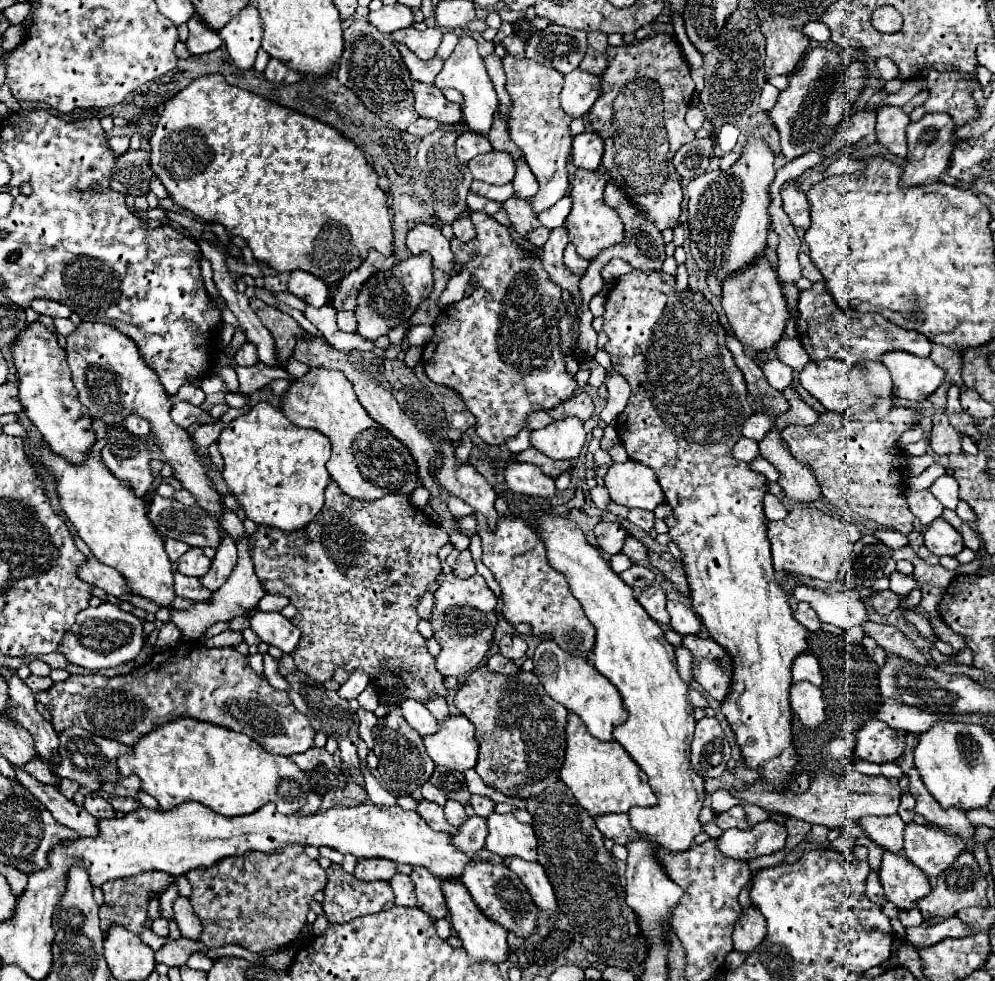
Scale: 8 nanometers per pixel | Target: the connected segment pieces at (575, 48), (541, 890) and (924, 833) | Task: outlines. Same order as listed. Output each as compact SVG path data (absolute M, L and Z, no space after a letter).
M548 24L544 30L538 30L526 46L526 58L538 60L542 64L550 64L552 68L556 68L562 74L572 72L572 68L576 68L582 58L586 54L586 32L584 30L576 30L576 28L566 28L566 26L558 26L558 24Z
M508 856L502 860L514 874L520 876L522 884L528 888L528 892L538 908L542 908L542 910L556 910L558 908L554 890L548 882L548 876L538 862L528 862L518 856Z
M916 822L906 824L904 854L912 864L922 868L928 878L946 870L962 850L962 840L956 840L938 828L920 826Z

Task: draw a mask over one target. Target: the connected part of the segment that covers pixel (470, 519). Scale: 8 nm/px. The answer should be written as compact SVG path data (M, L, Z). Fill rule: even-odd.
M464 516L462 520L456 522L456 526L458 526L458 530L460 530L462 534L466 534L466 536L476 534L476 518L474 518L474 516Z

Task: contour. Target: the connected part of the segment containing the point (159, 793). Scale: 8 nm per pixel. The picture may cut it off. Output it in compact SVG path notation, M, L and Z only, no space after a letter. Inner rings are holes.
M194 718L172 720L140 736L140 740L132 746L132 752L118 758L118 770L122 774L140 776L142 790L154 796L162 810L172 810L174 806L182 802L196 800L210 806L222 816L242 816L242 814L256 812L266 802L274 802L278 806L278 812L294 814L304 806L306 794L310 790L306 774L288 756L270 754L246 734L240 734L240 732L234 732L210 722L194 720Z

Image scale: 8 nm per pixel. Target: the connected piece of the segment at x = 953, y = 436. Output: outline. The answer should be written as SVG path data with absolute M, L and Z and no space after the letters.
M942 412L932 416L930 448L936 454L958 454L958 452L962 452L960 442L958 442L958 430L950 426L948 418Z

